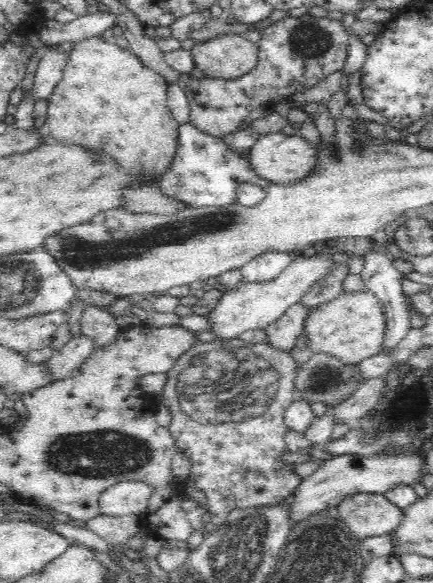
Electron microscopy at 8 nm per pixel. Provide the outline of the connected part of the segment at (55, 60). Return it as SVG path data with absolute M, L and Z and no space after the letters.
M47 47L44 57L39 61L33 80L33 93L37 99L48 99L53 95L63 75L64 59L67 52L60 53L55 47Z

